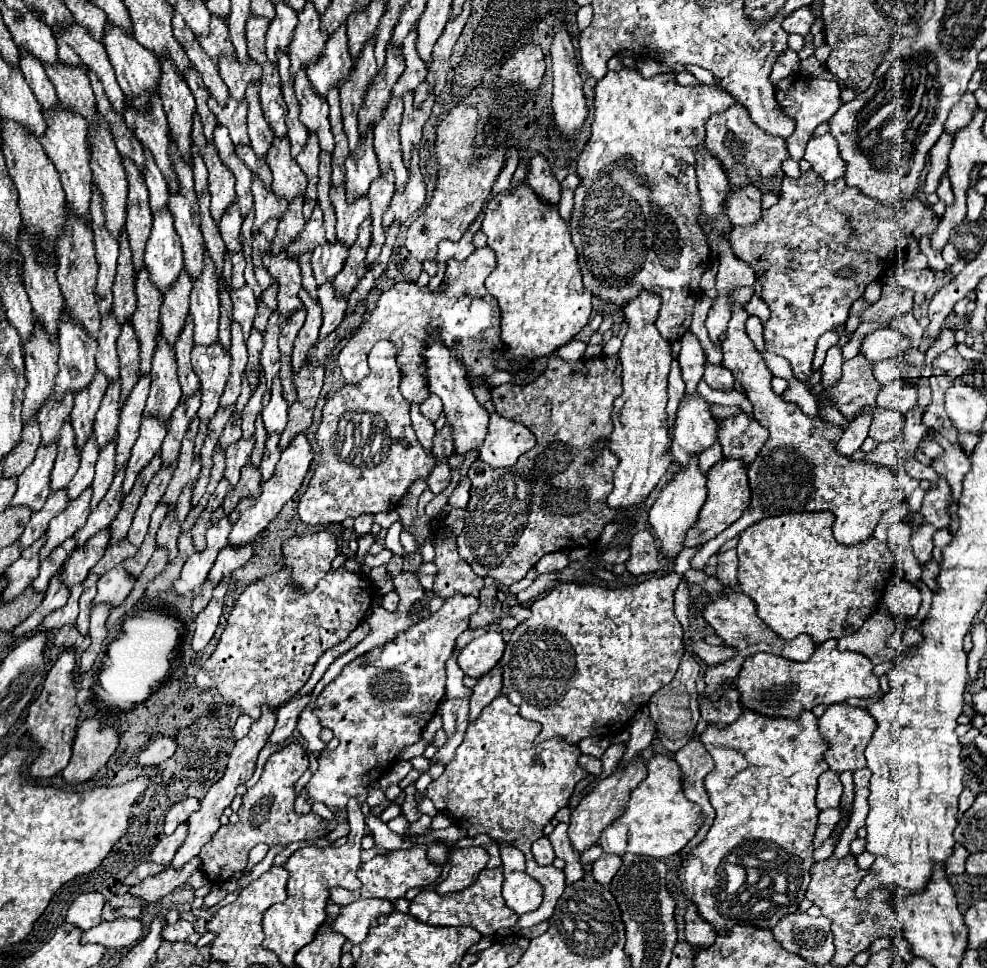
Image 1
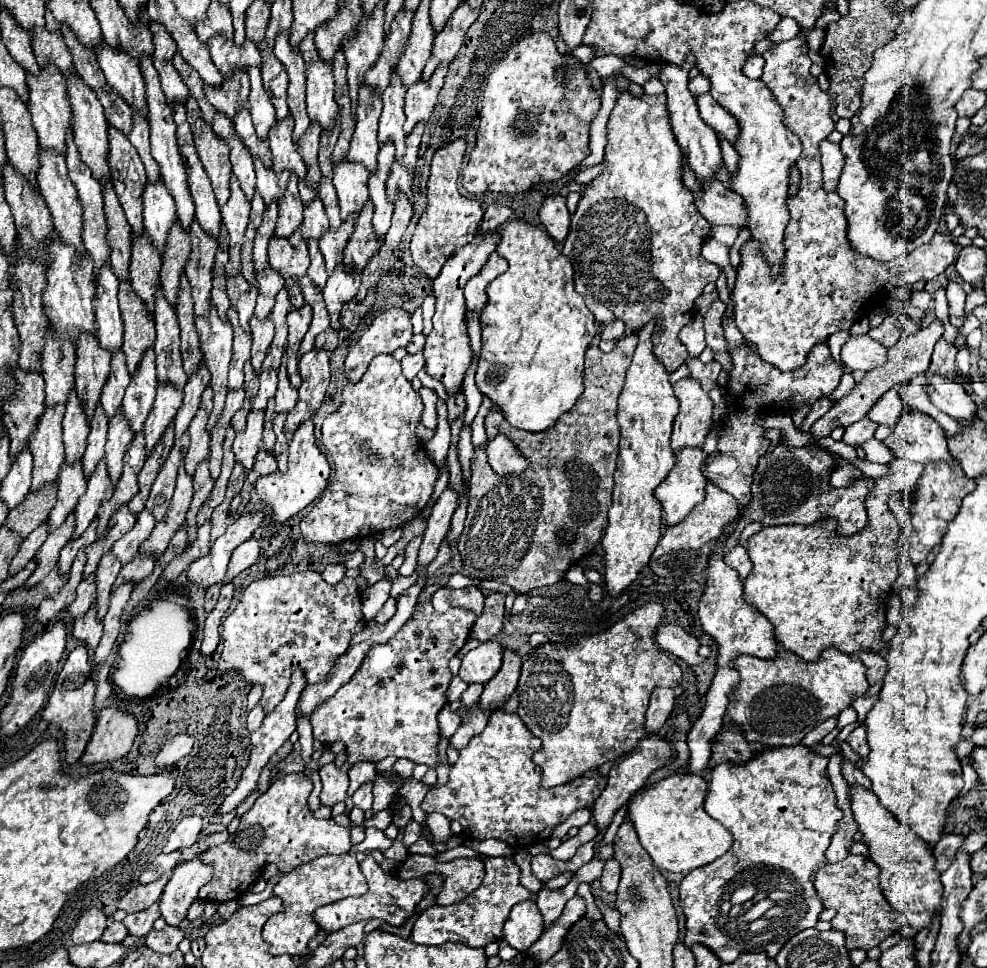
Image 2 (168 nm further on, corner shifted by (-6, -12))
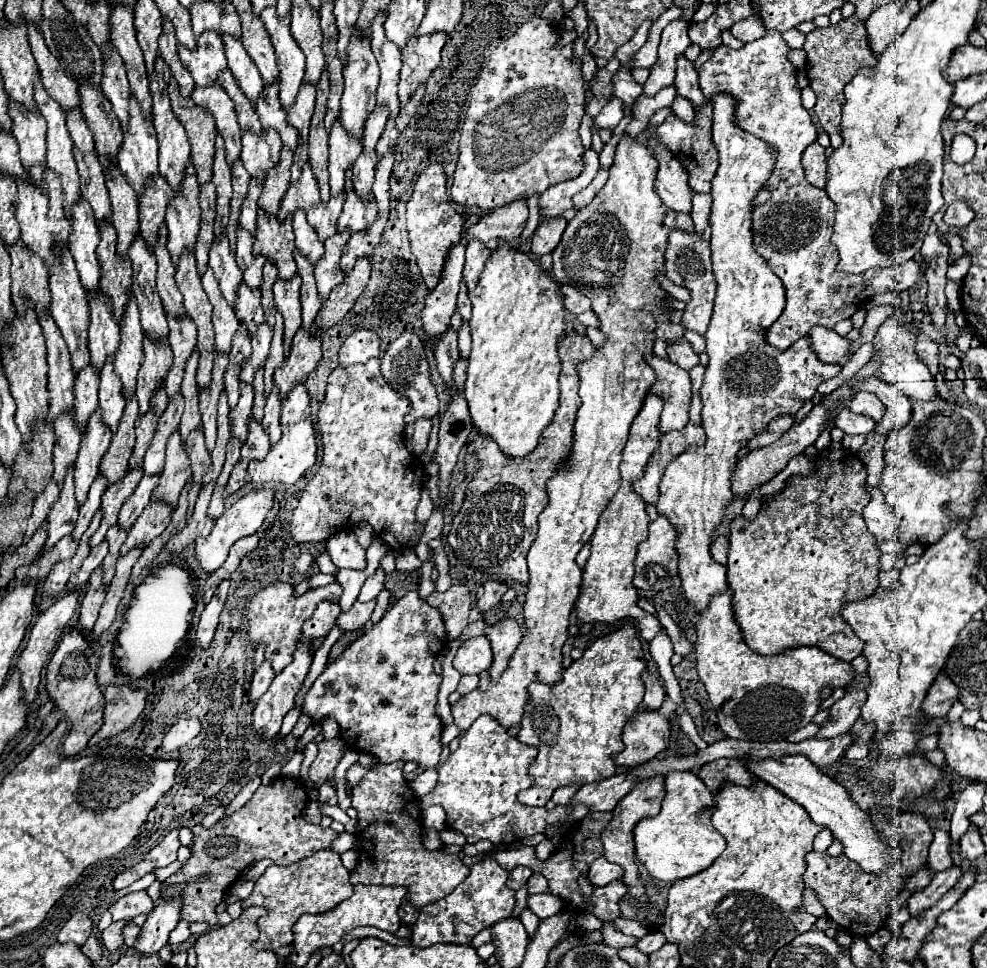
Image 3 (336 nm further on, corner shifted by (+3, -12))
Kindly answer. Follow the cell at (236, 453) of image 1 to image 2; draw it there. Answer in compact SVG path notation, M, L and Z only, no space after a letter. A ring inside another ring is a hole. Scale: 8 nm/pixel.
M250 410L246 428L236 434L236 440L232 444L236 460L242 462L246 470L250 470L252 464L256 462L256 454L262 444L262 422L264 422L264 412Z

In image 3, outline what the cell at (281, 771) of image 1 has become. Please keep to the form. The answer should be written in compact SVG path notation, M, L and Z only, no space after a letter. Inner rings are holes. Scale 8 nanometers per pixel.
M277 778L267 786L259 786L257 792L253 794L253 798L235 814L231 814L221 826L211 826L211 828L203 828L201 824L193 826L193 836L195 836L195 850L193 856L187 860L187 864L183 866L183 870L179 870L177 874L169 876L165 880L165 884L175 884L175 882L185 882L187 888L183 892L183 908L181 908L181 918L187 922L207 922L209 926L217 924L217 914L215 914L215 906L223 902L223 898L229 894L229 886L235 884L235 880L239 878L239 874L253 864L255 860L261 858L271 858L275 864L279 866L287 866L293 862L299 862L319 850L329 850L333 840L339 836L333 828L323 828L323 826L315 826L303 820L303 808L307 804L307 792L305 786L295 780L295 778Z

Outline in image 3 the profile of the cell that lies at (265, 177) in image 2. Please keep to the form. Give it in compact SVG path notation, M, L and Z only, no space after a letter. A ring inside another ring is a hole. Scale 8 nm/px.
M243 132L241 162L251 176L271 170L279 162L281 140L275 132L265 132L261 138L253 132Z

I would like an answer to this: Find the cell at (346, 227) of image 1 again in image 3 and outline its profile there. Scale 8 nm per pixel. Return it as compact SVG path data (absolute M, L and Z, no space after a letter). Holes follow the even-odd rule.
M335 122L329 132L329 184L333 196L345 192L345 172L355 164L361 152L359 140L351 140L351 136L343 132L343 126Z

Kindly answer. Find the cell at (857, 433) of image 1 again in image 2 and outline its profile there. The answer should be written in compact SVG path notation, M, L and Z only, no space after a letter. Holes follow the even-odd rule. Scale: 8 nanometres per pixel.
M862 418L862 420L858 420L858 422L854 422L854 424L850 424L846 428L844 442L852 444L852 446L860 446L862 442L866 442L866 440L870 440L874 436L876 428L878 428L876 422L868 420L868 418Z

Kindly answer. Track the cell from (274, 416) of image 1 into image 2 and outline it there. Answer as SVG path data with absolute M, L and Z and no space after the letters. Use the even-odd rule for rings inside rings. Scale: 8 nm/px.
M284 354L284 360L278 368L278 388L276 388L276 396L274 396L276 412L290 412L290 408L296 404L296 400L298 400L298 392L286 376L286 354Z

